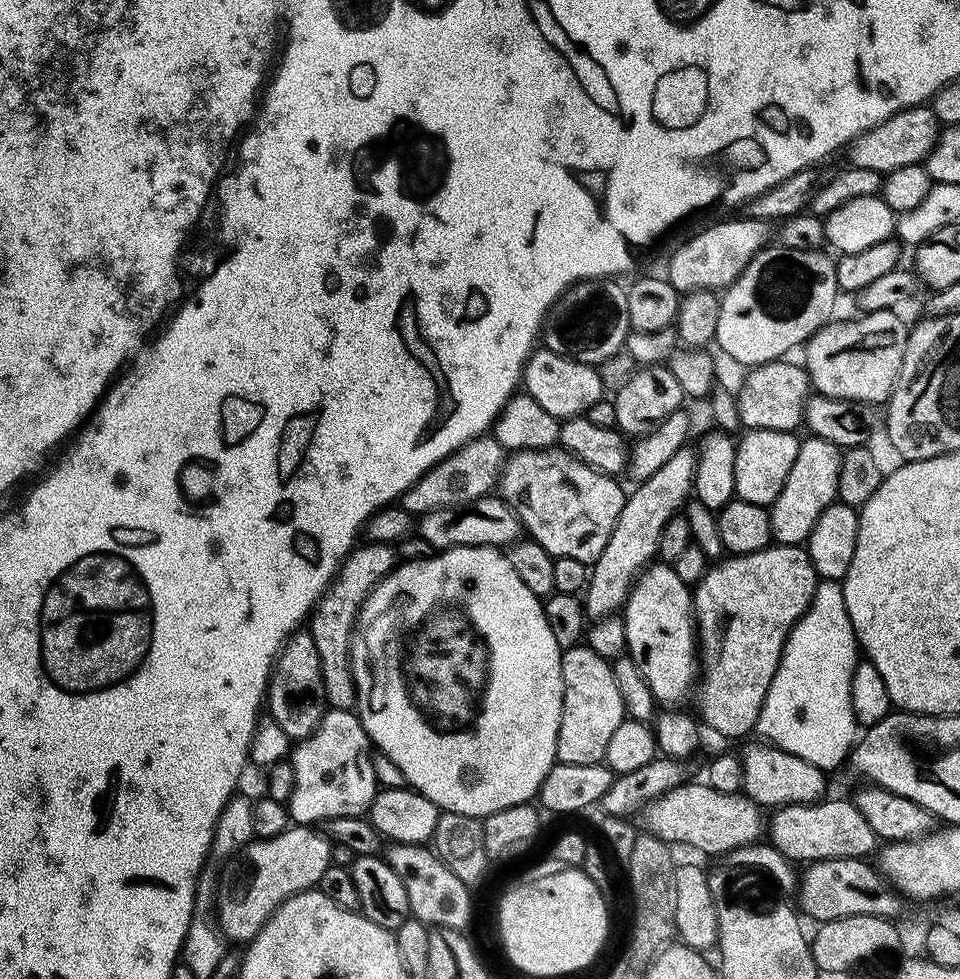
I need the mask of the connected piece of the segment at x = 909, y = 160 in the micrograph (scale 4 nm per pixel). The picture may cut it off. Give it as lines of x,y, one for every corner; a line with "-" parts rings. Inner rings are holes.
917,106
915,108
903,108
886,118
878,126
866,130
861,136
852,139
847,145
847,163
854,168
874,170
881,174
887,174
898,170
902,166
910,166
927,161
928,154
936,144
936,138
942,131
940,119
932,112
931,107

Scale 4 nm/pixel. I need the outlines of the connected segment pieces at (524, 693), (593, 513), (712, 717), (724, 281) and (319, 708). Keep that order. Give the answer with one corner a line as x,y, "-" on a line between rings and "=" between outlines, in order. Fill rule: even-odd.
462,545
458,549
445,548
437,551
435,554
425,555
423,559
428,563
428,574
424,572
410,574
407,567
403,568
403,566
400,566
389,572
387,576
384,576
371,589
357,617
359,633
360,631
362,632
362,640
367,650
374,654
378,650
378,644
384,646
392,644
400,634
408,631
408,633
411,633
420,627
424,623
425,618
432,612
434,604
435,606
446,606
446,610
450,610
450,606
456,606
456,608
462,606
462,610
469,609
473,614
482,612
488,618
481,618
480,616
473,617
474,626
478,626
478,629
484,632
484,635
488,636
488,640
492,641
490,660
488,662
488,678
485,680
482,689
484,724
473,723
471,725
473,728
469,732
458,732
462,730
444,730
448,732
439,732
435,728
437,725
425,715
420,705
416,703
411,691
406,687
405,681
401,677
400,681
386,665
380,664
372,672
373,678
376,679
376,700
370,701
368,708
359,709
358,712
362,726
366,730
368,739
372,741
375,751
386,754
386,758
390,758
390,762
394,762
394,766
398,766
398,770
402,770
405,785
411,788
412,791
423,794
430,802
434,802
437,809
445,812
453,812
454,814
485,817
494,814
498,810
509,808
512,805
529,803
539,793
541,782
544,781
546,774
552,769
552,765
556,760
556,735
560,729
560,716
564,713
564,679
562,678
562,666
560,665
562,650
558,646
558,642
554,642
554,633
550,631
550,622
546,622
546,614
544,613
541,597
535,596
530,592
529,587
526,586
525,582
522,582
522,578
518,576
517,571
514,570
508,561
507,555
499,547
=
563,446
523,448
513,451
505,459
498,481
498,495
512,508
513,514
520,520
521,529
542,545
553,558
574,558
591,566
602,554
602,550
606,550
606,542
610,542
610,534
618,522
618,514
622,514
626,492
625,489
620,489
618,481
620,480
605,471
580,460
575,453
=
773,543
767,548
751,552
750,554
725,555
717,559
705,571
704,577
697,580
691,589
692,594
692,611
694,613
694,623
698,637
698,664
704,667
704,677
700,680
700,689
696,692
696,708
700,711
699,719
709,724
714,731
720,736
744,736
749,731
755,729
758,718
760,717
760,708
764,705
766,694
770,690
770,682
776,673
776,667
780,664
780,655
784,652
784,641
788,639
788,629
800,621
801,616
808,610
808,603
814,598
814,590
818,583
818,577
812,559
808,556
807,547
799,544
778,544
=
740,216
740,219
722,220
696,233
673,250
664,272
665,279
682,294
697,289
726,289
755,253
767,247
770,226
767,220
=
297,630
284,641
276,654
272,674
268,678
266,712
274,723
282,728
289,741
299,742
315,730
326,711
324,675
318,658
318,646
314,646
311,631

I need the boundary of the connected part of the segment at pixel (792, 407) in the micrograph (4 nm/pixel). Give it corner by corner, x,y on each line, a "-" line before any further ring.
788,358
759,364
747,373
744,385
736,395
740,422
745,429
769,428
790,432
801,427
804,419
804,403
810,395
808,373
799,363
791,364

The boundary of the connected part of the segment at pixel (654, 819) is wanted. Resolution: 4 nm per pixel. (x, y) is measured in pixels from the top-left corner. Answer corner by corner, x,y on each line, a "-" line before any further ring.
699,782
677,784
655,800
648,801
646,811
647,831
651,835
672,846
689,844
708,856
722,856
735,848
757,843
766,828
765,817
760,817
761,805
755,804
750,797
734,792
718,794
718,790
710,790
710,786

